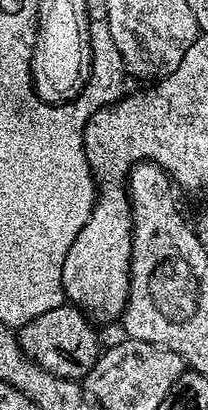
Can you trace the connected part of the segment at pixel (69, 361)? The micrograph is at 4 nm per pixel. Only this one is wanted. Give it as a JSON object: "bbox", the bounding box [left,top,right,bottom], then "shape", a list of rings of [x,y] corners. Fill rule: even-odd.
{"bbox":[18,303,101,382],"shape":[[[70,303],[59,305],[55,310],[37,315],[18,330],[19,346],[23,348],[26,357],[35,362],[39,368],[67,381],[82,382],[91,374],[101,356],[99,337],[86,317],[88,316],[81,309]]]}

